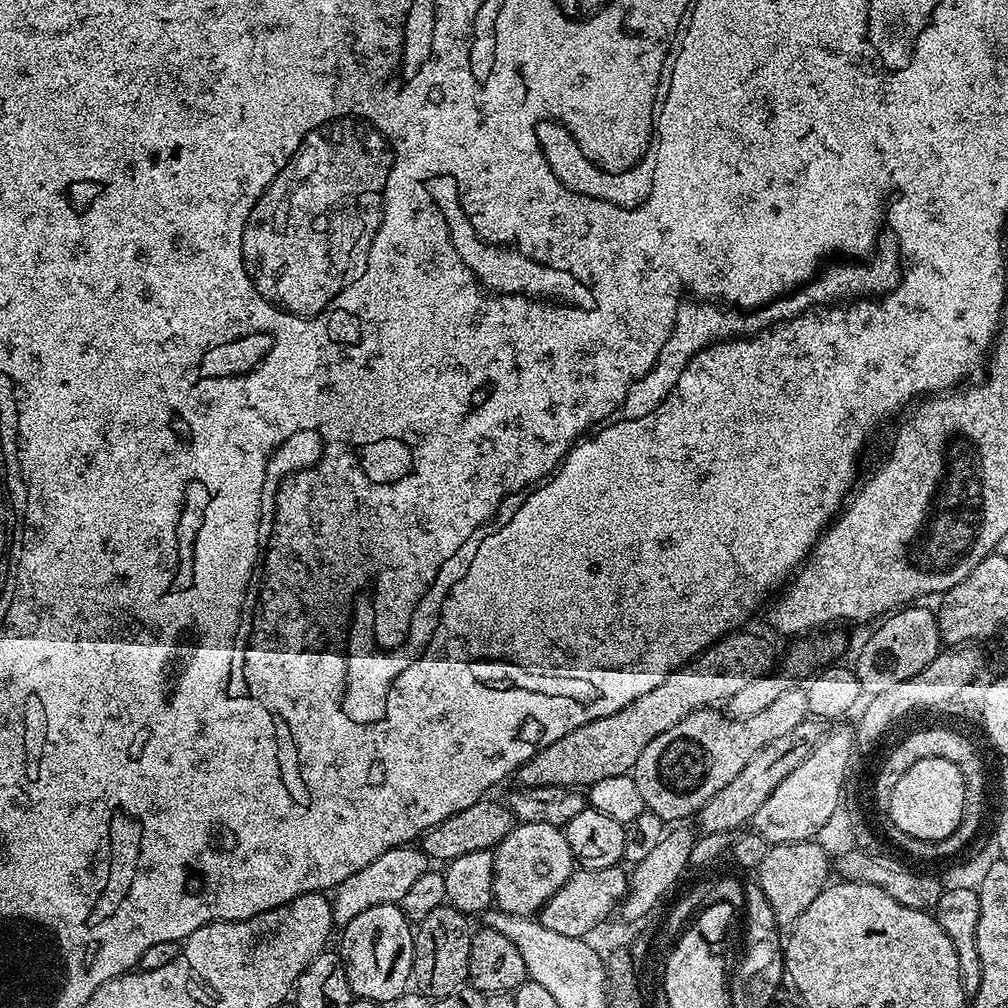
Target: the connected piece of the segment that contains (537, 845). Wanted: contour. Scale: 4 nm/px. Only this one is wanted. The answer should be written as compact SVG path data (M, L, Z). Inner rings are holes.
M517 823L494 849L495 907L515 916L535 917L551 896L572 876L572 851L561 829L549 824Z

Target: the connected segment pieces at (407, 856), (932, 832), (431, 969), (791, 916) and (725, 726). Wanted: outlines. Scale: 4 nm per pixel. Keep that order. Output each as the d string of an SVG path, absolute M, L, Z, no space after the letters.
M416 846L391 848L370 864L356 871L339 885L332 896L332 919L338 926L348 924L353 918L372 906L397 904L406 896L422 874L430 870L430 861L423 849Z
M922 758L914 762L914 766L898 778L894 794L890 794L886 815L892 819L895 831L926 840L946 839L954 834L963 814L963 776L958 766L946 762L946 758Z
M445 902L430 910L422 923L415 925L416 957L412 963L412 974L415 987L423 996L438 1001L469 983L468 967L474 928L468 925L468 920L465 913Z
M812 840L769 847L766 858L755 870L754 876L762 886L762 894L766 894L766 902L770 902L770 910L774 910L774 922L780 927L781 933L792 932L810 902L814 902L820 891L828 887L828 861L829 852Z
M796 686L784 692L777 703L762 710L762 714L733 718L721 712L716 708L703 708L691 712L689 716L682 718L682 722L678 722L678 726L670 726L670 730L658 734L658 738L654 738L654 742L650 742L650 746L646 746L642 754L638 754L638 762L630 775L636 781L638 791L644 799L644 807L649 813L653 812L664 820L695 817L700 807L710 802L710 798L714 798L714 794L718 794L722 786L727 786L737 774L742 774L742 766L746 766L746 762L750 762L754 754L758 754L770 742L783 741L790 734L790 730L794 730L794 726L798 726L809 715L804 693L799 687L796 689Z

